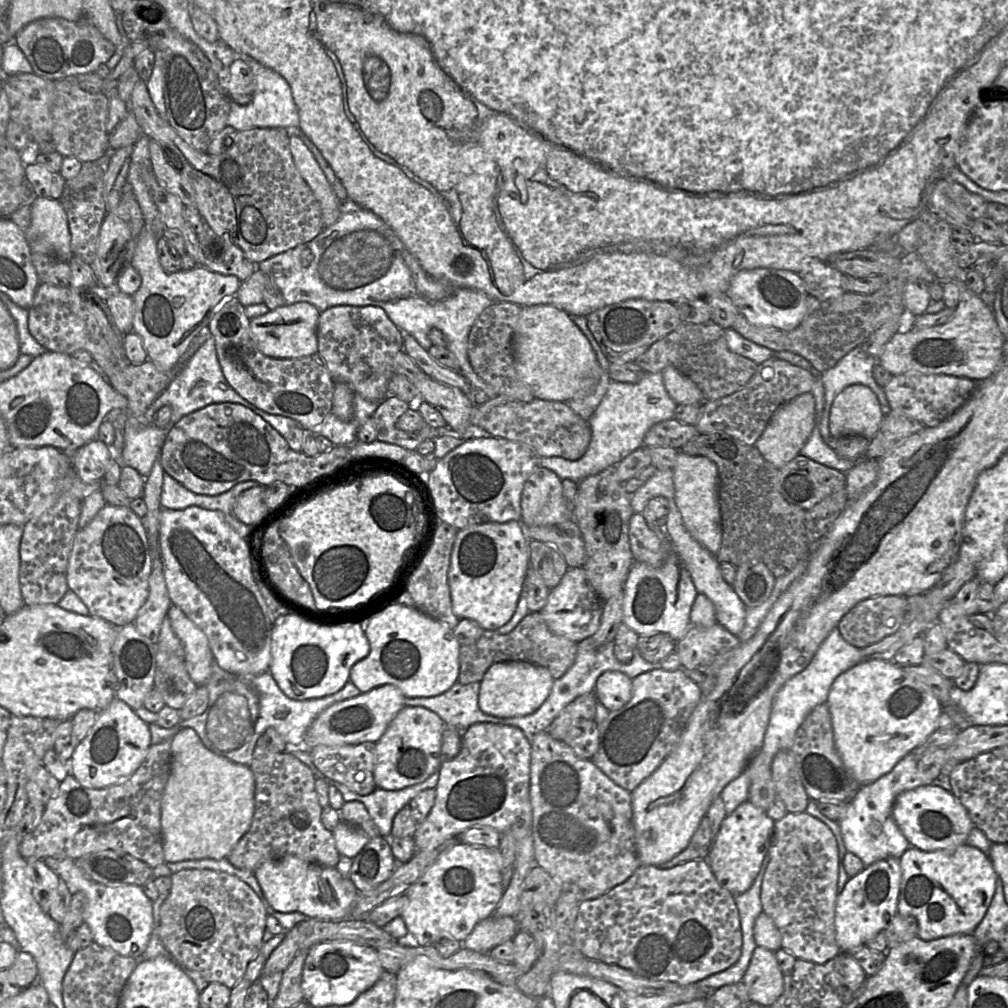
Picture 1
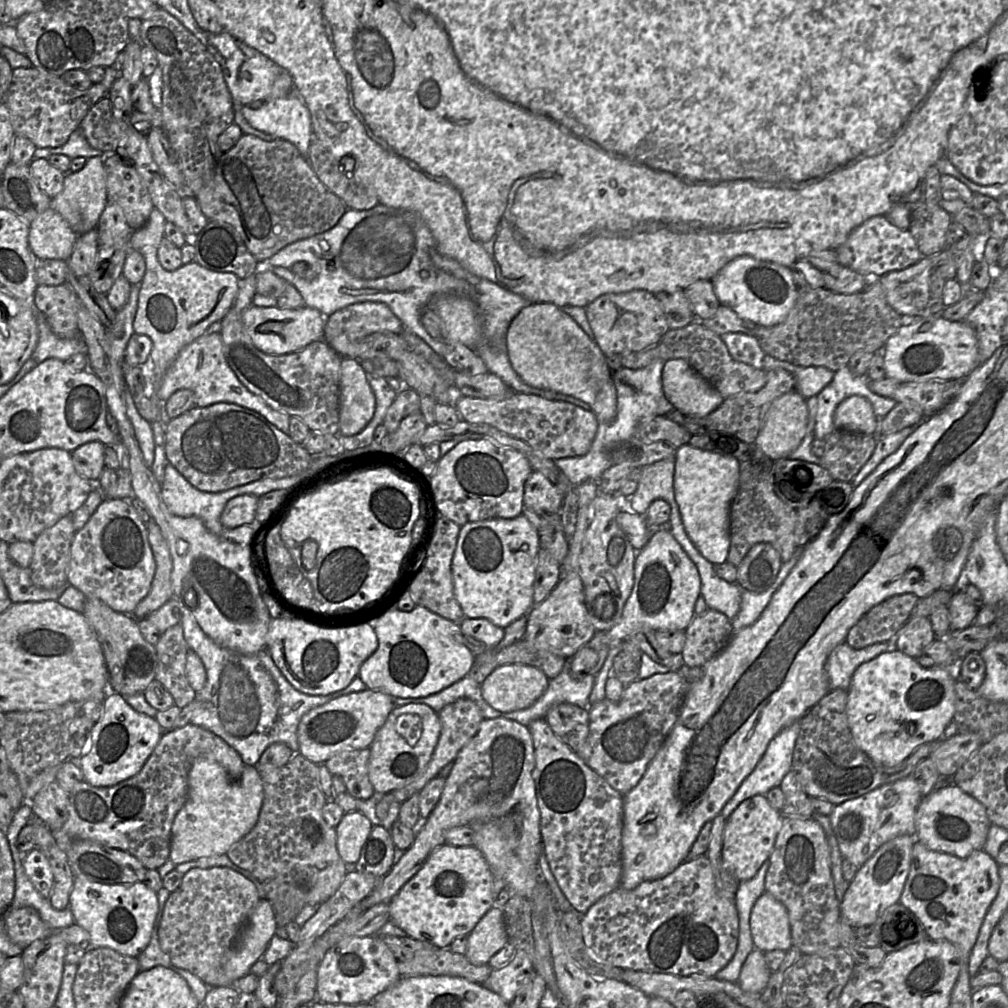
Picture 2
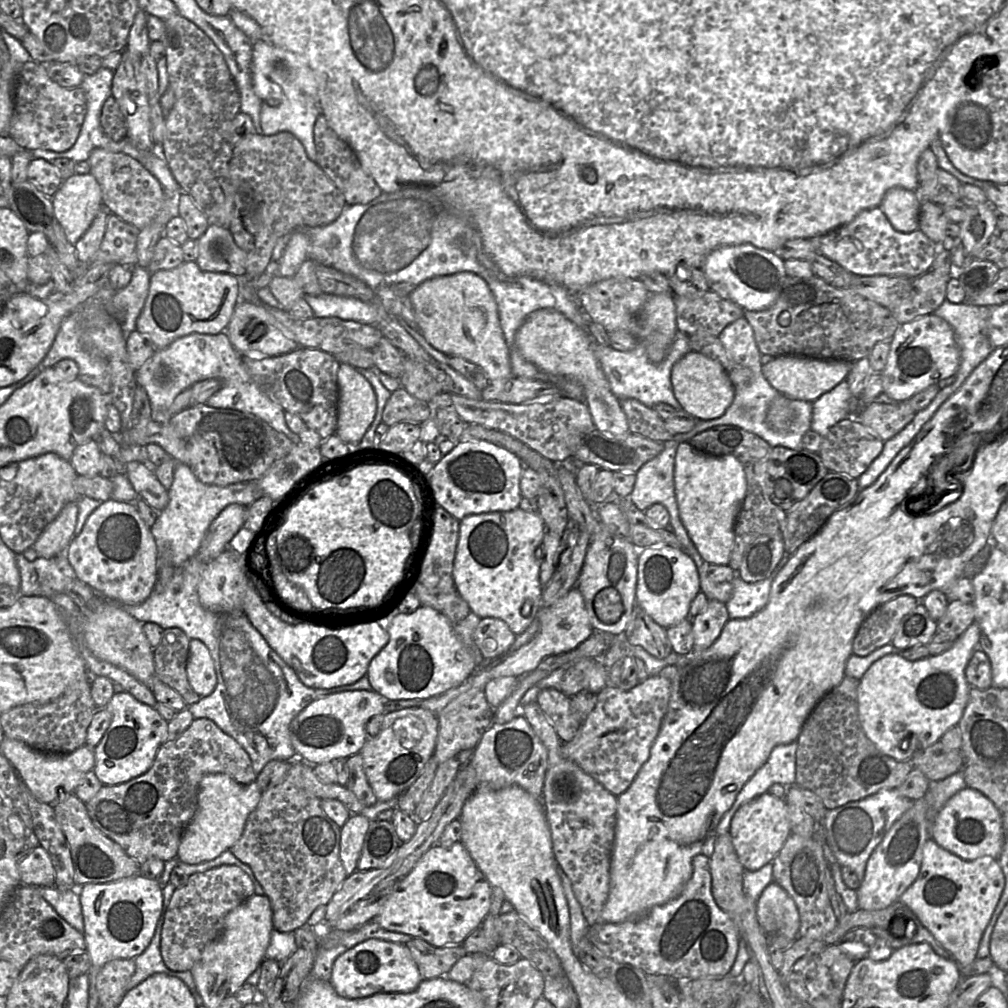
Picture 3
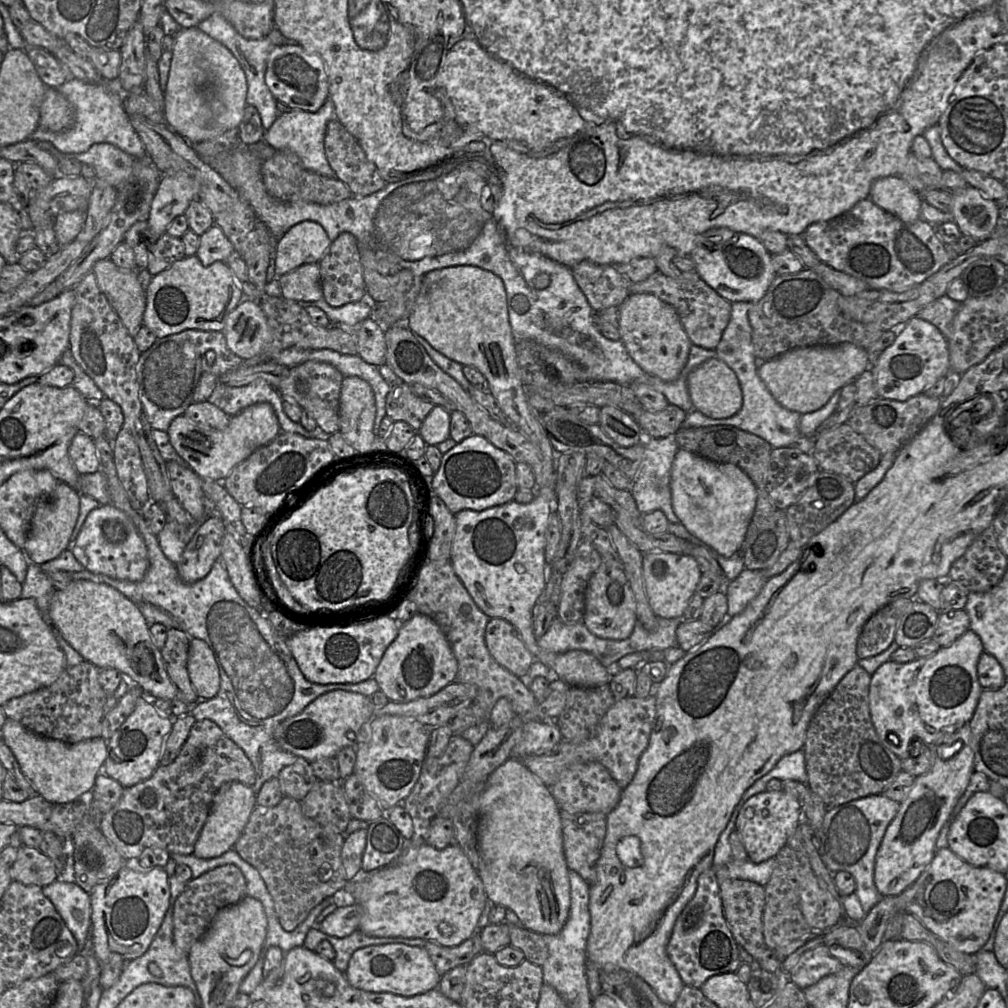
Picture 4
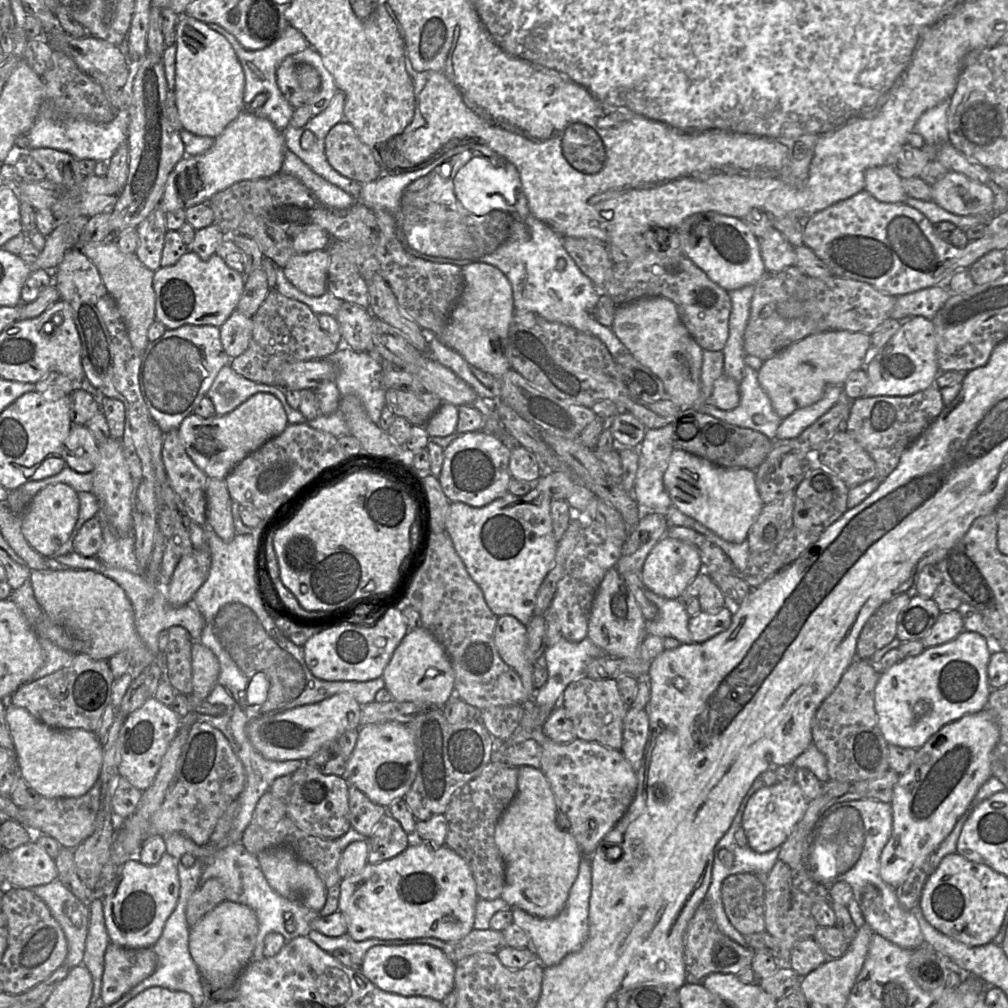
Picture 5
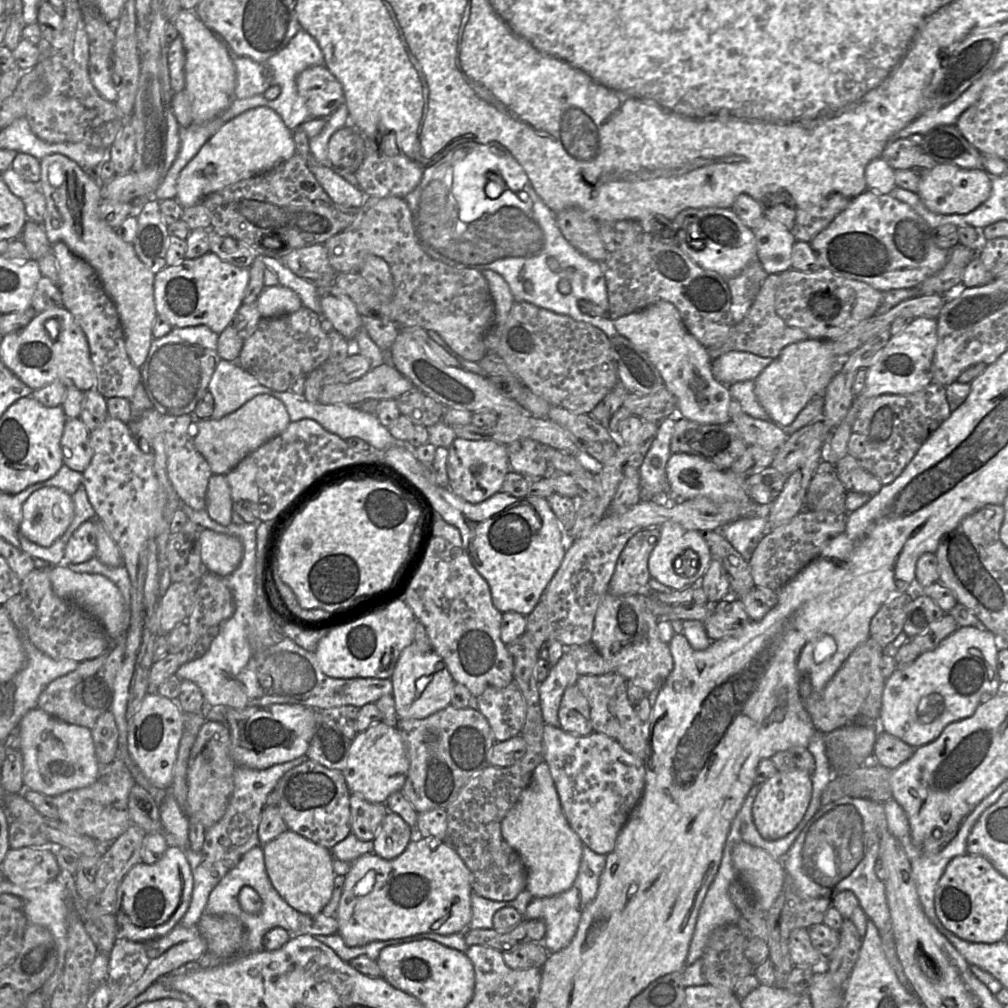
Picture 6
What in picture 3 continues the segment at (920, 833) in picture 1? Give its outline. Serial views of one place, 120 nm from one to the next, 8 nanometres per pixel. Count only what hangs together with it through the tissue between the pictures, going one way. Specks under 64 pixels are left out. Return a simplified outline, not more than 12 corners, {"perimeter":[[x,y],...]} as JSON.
{"perimeter":[[966,787],[930,826],[930,839],[965,860],[997,859],[1003,815]]}

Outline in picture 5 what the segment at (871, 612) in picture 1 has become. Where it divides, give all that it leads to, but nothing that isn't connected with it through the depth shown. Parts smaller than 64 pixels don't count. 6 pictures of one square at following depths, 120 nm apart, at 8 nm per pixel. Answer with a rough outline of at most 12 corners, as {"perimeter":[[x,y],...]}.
{"perimeter":[[910,599],[882,604],[858,638],[856,659],[869,660],[896,637]]}

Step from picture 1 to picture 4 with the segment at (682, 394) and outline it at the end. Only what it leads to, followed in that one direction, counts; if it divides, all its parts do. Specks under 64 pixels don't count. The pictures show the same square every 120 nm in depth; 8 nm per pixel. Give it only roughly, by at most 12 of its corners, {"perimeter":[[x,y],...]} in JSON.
{"perimeter":[[718,357],[691,371],[694,409],[713,419],[742,407],[734,371]]}

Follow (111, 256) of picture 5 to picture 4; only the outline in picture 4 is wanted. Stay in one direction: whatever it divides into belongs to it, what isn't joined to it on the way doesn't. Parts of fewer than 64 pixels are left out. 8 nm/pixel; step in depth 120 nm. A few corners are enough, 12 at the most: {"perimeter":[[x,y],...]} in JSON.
{"perimeter":[[110,258],[93,266],[97,285],[133,337],[146,289],[138,269]]}

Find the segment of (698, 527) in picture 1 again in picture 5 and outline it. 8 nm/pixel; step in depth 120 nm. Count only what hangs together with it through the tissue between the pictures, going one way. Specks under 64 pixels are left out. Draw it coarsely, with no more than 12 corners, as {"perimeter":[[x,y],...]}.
{"perimeter":[[682,450],[663,481],[674,507],[727,542],[764,507],[755,471]]}

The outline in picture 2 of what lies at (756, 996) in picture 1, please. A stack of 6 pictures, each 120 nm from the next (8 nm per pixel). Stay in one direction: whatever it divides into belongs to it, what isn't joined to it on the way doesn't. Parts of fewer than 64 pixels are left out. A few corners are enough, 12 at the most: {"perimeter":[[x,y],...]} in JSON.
{"perimeter":[[754,948],[737,983],[761,994],[771,974],[764,952]]}

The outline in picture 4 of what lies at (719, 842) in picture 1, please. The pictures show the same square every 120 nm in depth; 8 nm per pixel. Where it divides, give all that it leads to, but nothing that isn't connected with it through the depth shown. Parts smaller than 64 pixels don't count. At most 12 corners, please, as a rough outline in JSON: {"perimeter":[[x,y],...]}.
{"perimeter":[[784,790],[754,794],[735,830],[748,859],[774,858],[802,821]]}

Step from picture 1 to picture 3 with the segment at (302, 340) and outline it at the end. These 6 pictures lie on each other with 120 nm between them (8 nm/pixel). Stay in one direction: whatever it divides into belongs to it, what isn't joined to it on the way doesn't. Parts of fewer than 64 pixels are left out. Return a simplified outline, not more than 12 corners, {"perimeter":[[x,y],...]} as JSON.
{"perimeter":[[239,301],[226,327],[243,356],[276,357],[299,345],[263,307]]}

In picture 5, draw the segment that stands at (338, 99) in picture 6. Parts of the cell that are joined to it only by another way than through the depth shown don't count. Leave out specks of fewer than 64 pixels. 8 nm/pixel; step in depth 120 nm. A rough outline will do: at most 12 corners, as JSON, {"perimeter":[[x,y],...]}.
{"perimeter":[[312,48],[286,57],[277,85],[311,117],[338,91]]}

